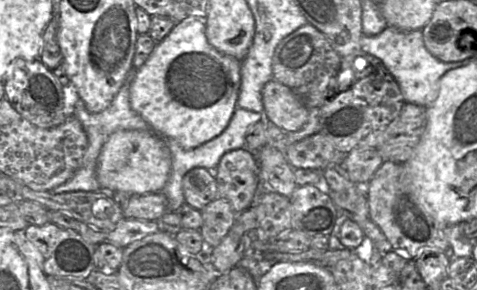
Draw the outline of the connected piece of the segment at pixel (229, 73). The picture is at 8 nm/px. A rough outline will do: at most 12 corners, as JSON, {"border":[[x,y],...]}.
{"border":[[205,20],[176,22],[137,69],[130,106],[193,149],[228,126],[241,61]]}

